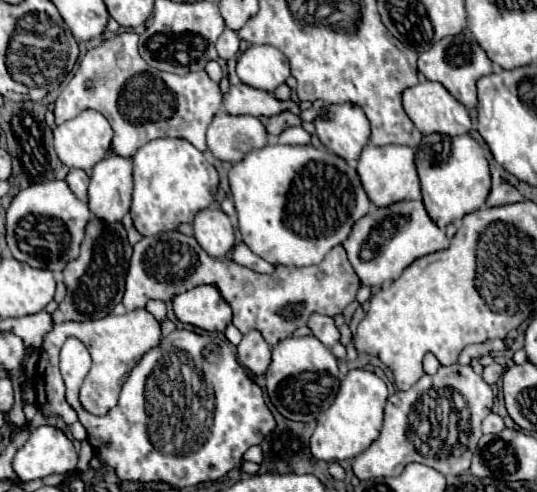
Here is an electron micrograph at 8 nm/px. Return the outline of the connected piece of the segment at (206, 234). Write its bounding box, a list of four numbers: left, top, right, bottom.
[192,207,234,257]

